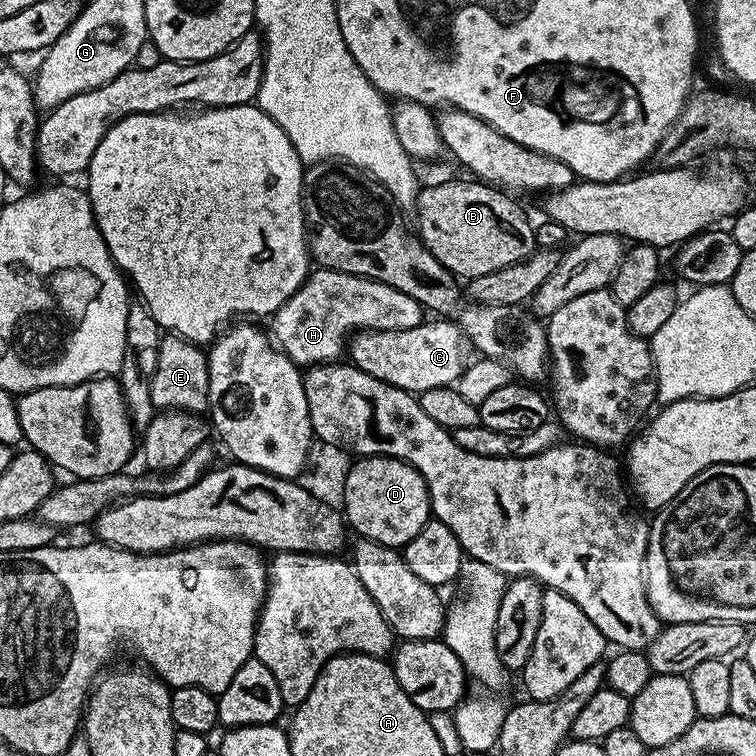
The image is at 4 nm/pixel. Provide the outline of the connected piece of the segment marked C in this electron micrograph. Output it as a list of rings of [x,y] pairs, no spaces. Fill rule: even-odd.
[[[428,318],[410,330],[357,332],[351,337],[346,352],[351,363],[366,374],[419,394],[435,388],[455,385],[466,367],[466,337],[457,324],[447,318]],[[352,355],[352,356],[351,356]]]

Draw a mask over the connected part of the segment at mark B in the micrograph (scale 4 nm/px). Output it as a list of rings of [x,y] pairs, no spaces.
[[[472,178],[467,179],[468,180],[444,180],[441,184],[430,185],[429,188],[421,187],[416,197],[414,213],[416,212],[416,224],[420,227],[420,229],[418,229],[419,238],[430,250],[430,254],[434,254],[434,258],[438,258],[438,262],[442,262],[442,266],[447,272],[451,272],[453,277],[461,278],[460,276],[464,276],[463,278],[473,280],[482,274],[491,274],[493,270],[502,270],[502,266],[514,266],[514,262],[522,262],[531,252],[537,251],[536,229],[533,221],[528,221],[527,214],[512,201],[515,199],[513,199],[507,191],[501,190],[490,184],[477,182]]]

